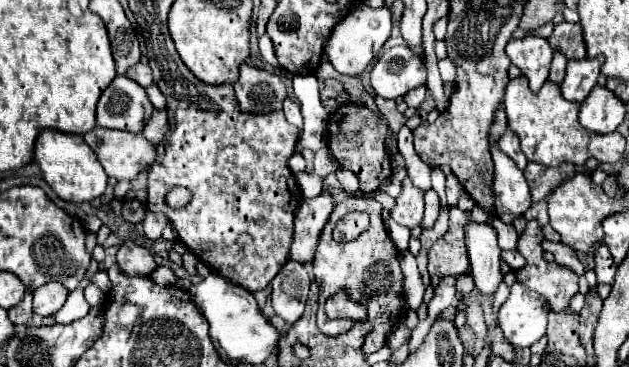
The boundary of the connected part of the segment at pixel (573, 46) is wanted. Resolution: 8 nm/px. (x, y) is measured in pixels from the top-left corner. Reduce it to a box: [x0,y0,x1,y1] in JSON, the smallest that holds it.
[548,23,586,59]

